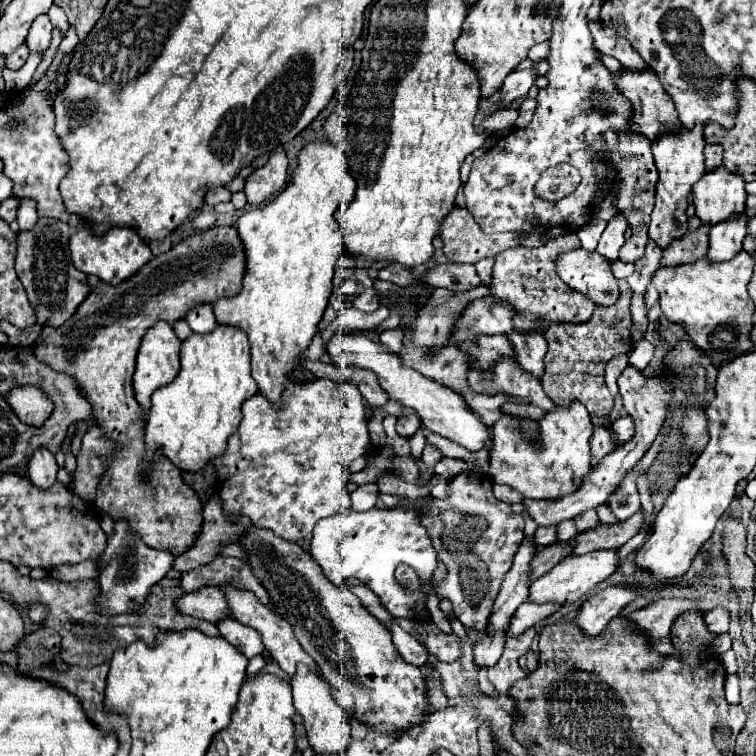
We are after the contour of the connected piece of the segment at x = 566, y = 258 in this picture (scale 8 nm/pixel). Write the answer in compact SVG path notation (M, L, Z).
M584 248L562 252L554 270L572 290L586 294L594 304L610 306L618 300L618 282L610 272L610 262L598 252Z

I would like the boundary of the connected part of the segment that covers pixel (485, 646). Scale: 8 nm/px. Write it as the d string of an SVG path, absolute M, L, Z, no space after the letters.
M490 638L490 642L478 642L478 646L474 646L476 666L494 666L502 656L502 650L504 650L502 638L494 638L494 640Z

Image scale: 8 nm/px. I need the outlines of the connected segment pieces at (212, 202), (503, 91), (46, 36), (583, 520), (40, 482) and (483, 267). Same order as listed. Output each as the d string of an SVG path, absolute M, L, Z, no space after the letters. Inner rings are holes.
M210 188L204 196L204 204L208 204L210 208L214 208L218 202L228 202L230 200L230 190L226 188Z
M528 68L528 70L520 70L520 72L512 72L506 76L502 88L500 88L500 106L502 104L508 104L508 102L514 102L518 98L524 98L528 94L528 90L532 88L534 84L534 68Z
M40 14L34 22L32 22L32 26L30 26L30 30L28 30L28 38L26 38L26 42L28 42L28 48L30 50L46 50L48 48L48 44L50 44L50 38L52 38L52 24L50 24L50 16L48 14Z
M586 510L586 512L582 512L582 514L578 514L578 516L576 516L578 532L594 528L594 524L596 524L596 522L598 522L598 514L596 514L596 510Z
M44 446L38 448L28 462L28 478L38 488L50 488L56 480L56 472L58 472L58 464L54 454Z
M484 258L482 262L476 264L476 272L478 272L478 276L480 276L480 280L482 280L484 284L490 284L492 266L494 266L494 260L492 260L492 258Z

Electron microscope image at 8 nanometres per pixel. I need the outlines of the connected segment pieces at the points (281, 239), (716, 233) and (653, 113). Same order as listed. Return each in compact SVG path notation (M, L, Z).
M312 142L302 148L300 158L298 158L298 168L294 170L290 186L276 200L272 200L266 206L246 212L234 224L234 228L238 230L238 236L244 244L244 252L246 252L246 272L244 272L242 290L238 296L220 298L212 306L214 306L216 320L220 324L232 324L232 326L240 326L246 330L250 348L252 348L252 376L254 376L260 392L266 398L270 398L270 402L274 402L274 404L280 402L280 394L282 394L286 376L298 360L304 364L307 371L313 372L316 377L330 378L334 382L352 380L360 388L360 392L370 408L382 408L388 402L388 394L386 394L386 390L382 390L374 372L362 370L362 368L340 370L333 364L306 362L302 358L302 350L310 344L310 338L314 338L314 334L318 330L318 322L320 322L320 318L328 306L328 300L334 292L332 278L334 278L336 260L344 254L344 242L342 242L340 226L334 218L334 212L340 202L348 204L350 198L354 198L354 190L356 190L356 186L354 186L354 178L348 170L346 156L332 142Z
M732 214L728 220L714 224L710 228L708 256L714 262L734 258L734 254L742 250L742 242L746 236L746 224L748 224L746 214Z
M644 68L644 70L622 70L620 76L616 78L616 86L632 102L632 108L634 108L632 122L640 128L640 132L648 140L654 140L658 136L658 130L674 128L674 126L680 124L674 102L672 102L670 94L666 94L666 90L662 88L662 84L660 84L658 76L654 74L654 70L648 70L648 68Z

